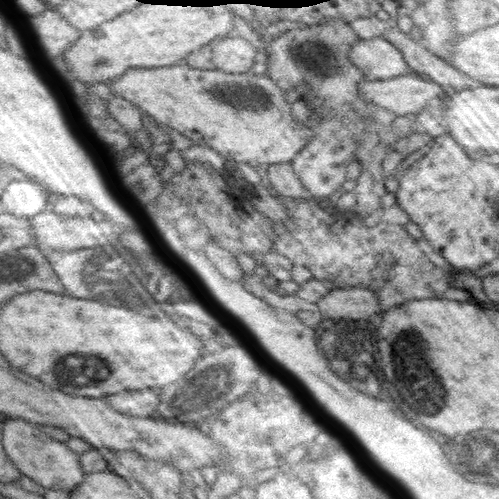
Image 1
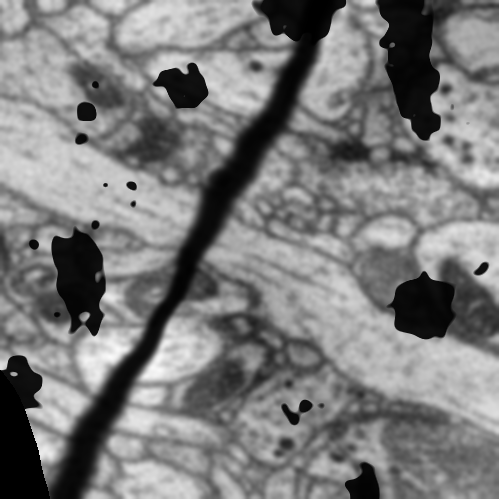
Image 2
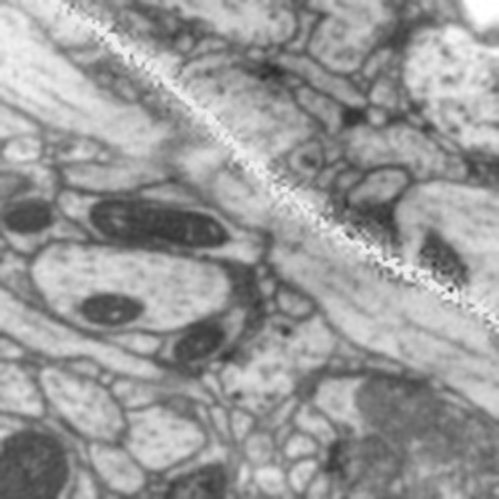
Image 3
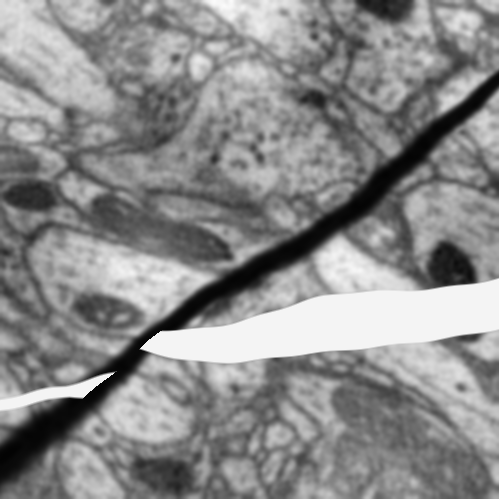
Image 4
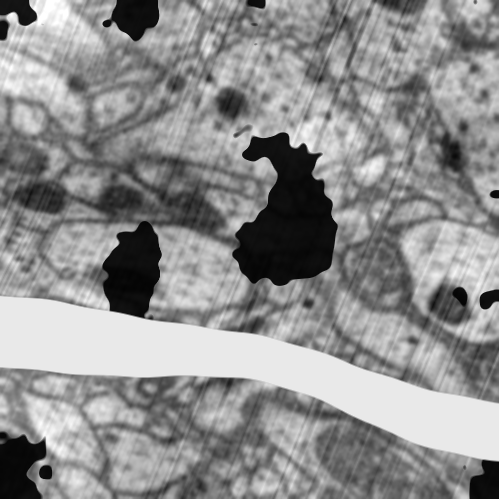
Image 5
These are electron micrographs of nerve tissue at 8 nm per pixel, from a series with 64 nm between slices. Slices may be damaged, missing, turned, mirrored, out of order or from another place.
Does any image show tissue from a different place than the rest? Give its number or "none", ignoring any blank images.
none

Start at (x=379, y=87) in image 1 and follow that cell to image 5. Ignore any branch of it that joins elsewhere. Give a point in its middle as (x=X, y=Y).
(x=471, y=9)

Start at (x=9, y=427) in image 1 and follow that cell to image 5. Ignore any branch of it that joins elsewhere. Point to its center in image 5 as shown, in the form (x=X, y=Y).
(x=57, y=423)

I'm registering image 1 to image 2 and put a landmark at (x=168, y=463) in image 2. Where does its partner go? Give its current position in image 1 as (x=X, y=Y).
(x=138, y=476)

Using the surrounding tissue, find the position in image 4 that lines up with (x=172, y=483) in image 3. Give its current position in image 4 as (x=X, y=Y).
(x=135, y=457)

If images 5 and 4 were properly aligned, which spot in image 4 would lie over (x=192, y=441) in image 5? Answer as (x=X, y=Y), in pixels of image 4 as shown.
(x=207, y=399)

